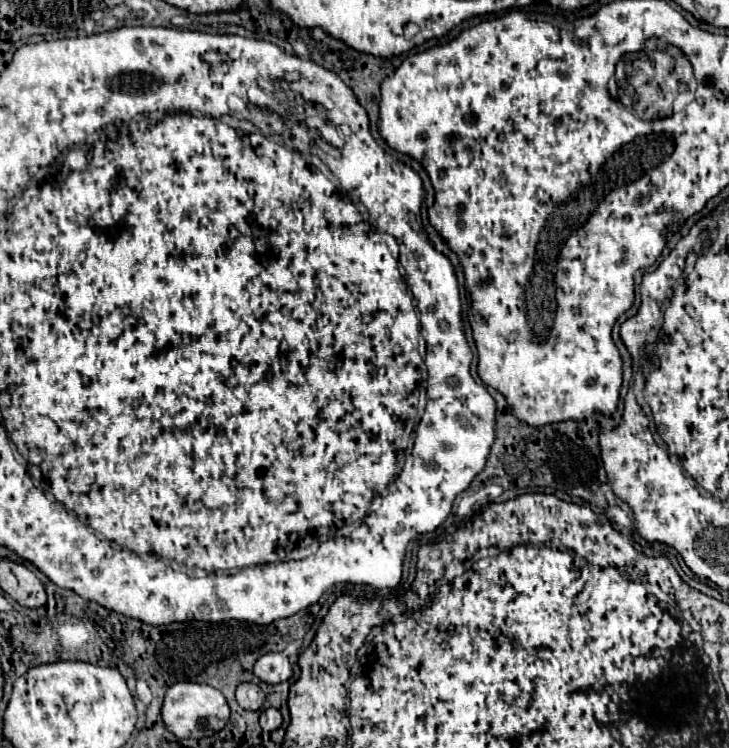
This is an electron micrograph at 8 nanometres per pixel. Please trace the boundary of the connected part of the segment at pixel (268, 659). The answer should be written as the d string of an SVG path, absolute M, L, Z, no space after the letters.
M269 652L255 662L253 674L267 684L279 684L279 682L289 680L293 670L283 652Z

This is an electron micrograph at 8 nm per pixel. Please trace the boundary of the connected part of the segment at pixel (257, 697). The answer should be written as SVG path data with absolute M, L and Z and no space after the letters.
M243 682L237 686L237 702L241 708L245 710L261 710L263 702L265 702L265 694L261 692L261 688L253 682Z

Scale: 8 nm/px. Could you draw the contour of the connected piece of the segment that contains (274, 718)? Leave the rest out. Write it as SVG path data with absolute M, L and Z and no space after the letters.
M267 708L261 712L261 718L259 718L259 724L263 728L263 732L273 732L281 726L281 714L277 708Z

